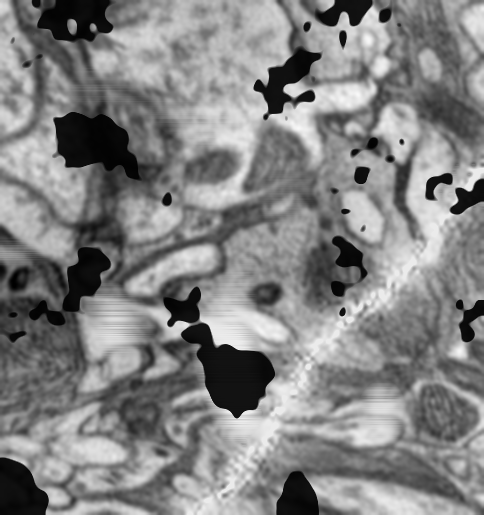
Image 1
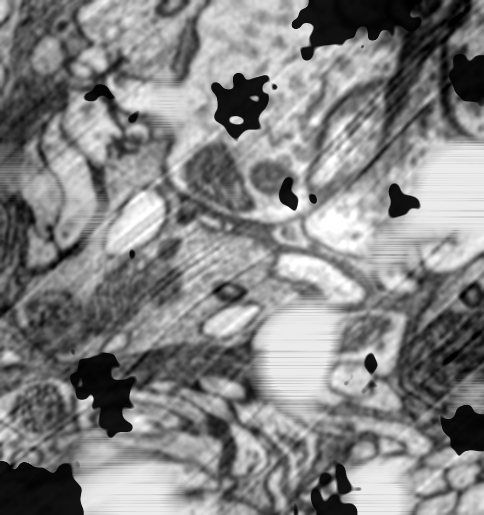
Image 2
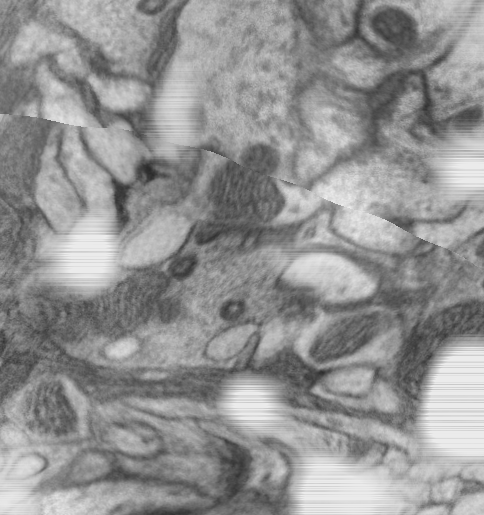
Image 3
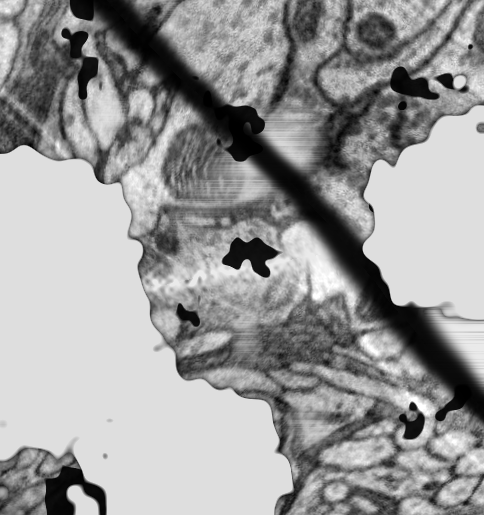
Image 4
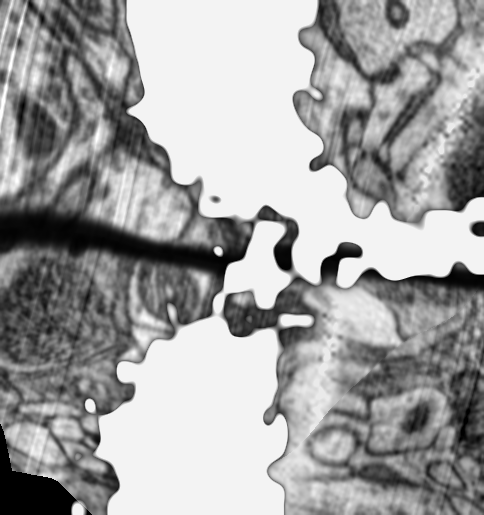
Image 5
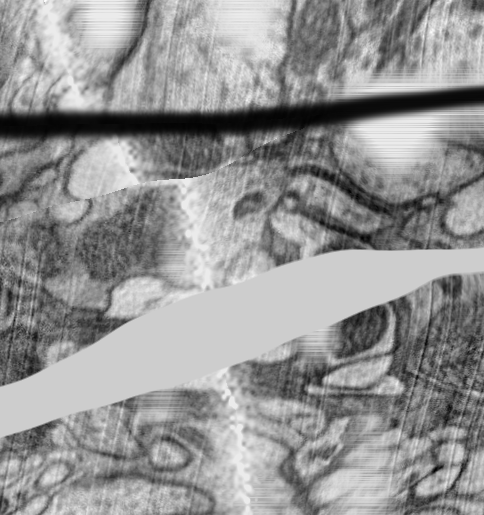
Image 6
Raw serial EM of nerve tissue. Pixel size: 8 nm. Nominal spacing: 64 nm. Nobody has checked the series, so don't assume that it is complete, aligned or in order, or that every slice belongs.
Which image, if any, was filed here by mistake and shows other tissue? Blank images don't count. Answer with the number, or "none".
none

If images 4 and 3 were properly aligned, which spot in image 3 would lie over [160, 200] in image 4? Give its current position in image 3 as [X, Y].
[192, 225]

